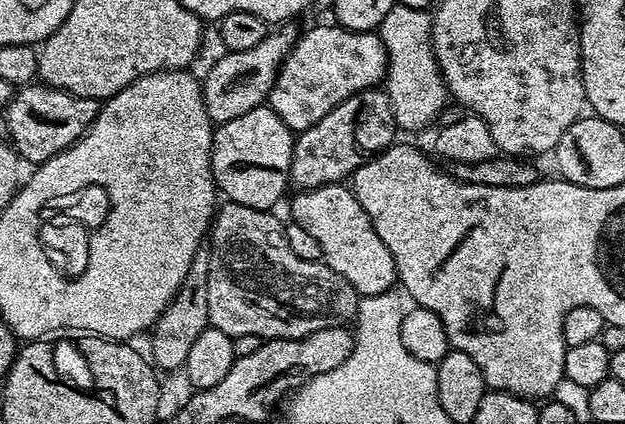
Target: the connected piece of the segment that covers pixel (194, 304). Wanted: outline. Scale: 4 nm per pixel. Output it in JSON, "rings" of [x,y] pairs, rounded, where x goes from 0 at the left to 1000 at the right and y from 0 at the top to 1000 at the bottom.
{"rings":[[[322,585],[306,611],[306,630],[299,630],[299,658],[286,677],[278,696],[275,715],[254,743],[242,778],[245,795],[245,833],[242,851],[253,873],[288,873],[296,858],[301,833],[306,828],[312,800],[325,790],[325,781],[336,774],[334,736],[331,733],[331,649],[334,646],[334,590]]]}

